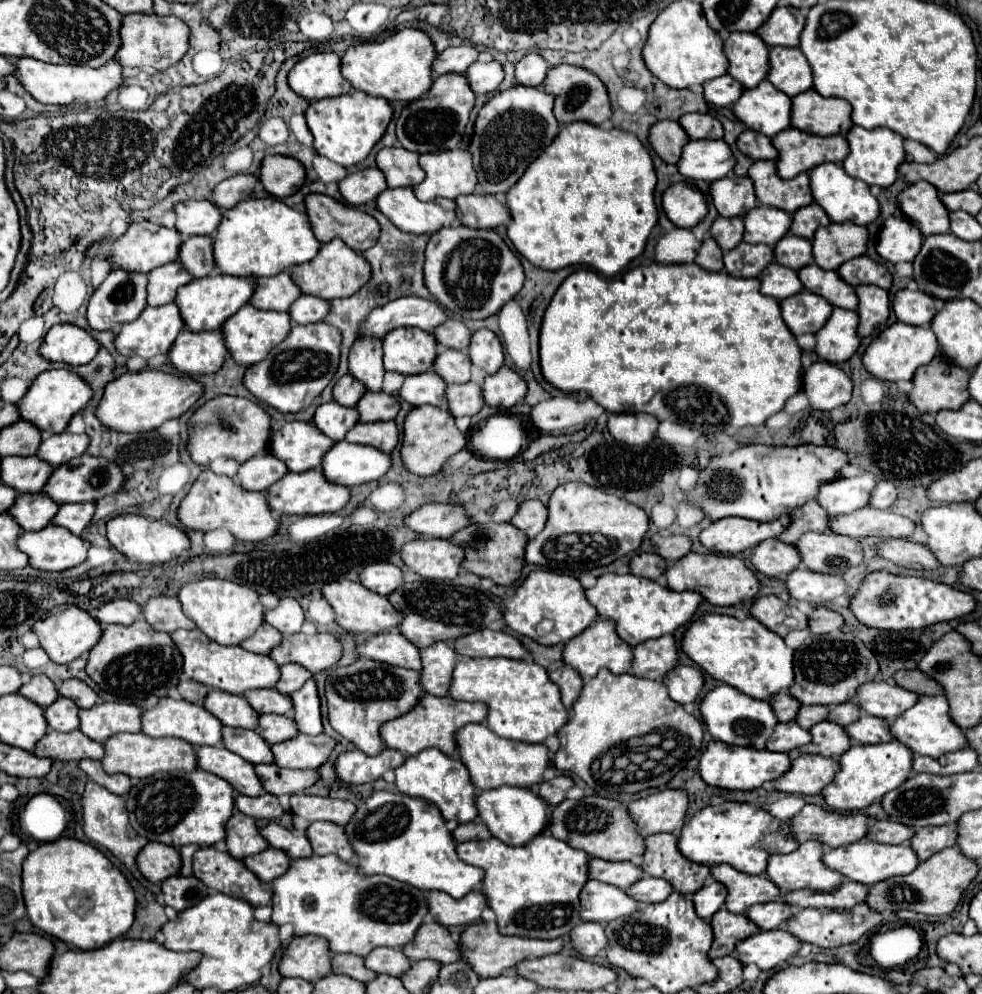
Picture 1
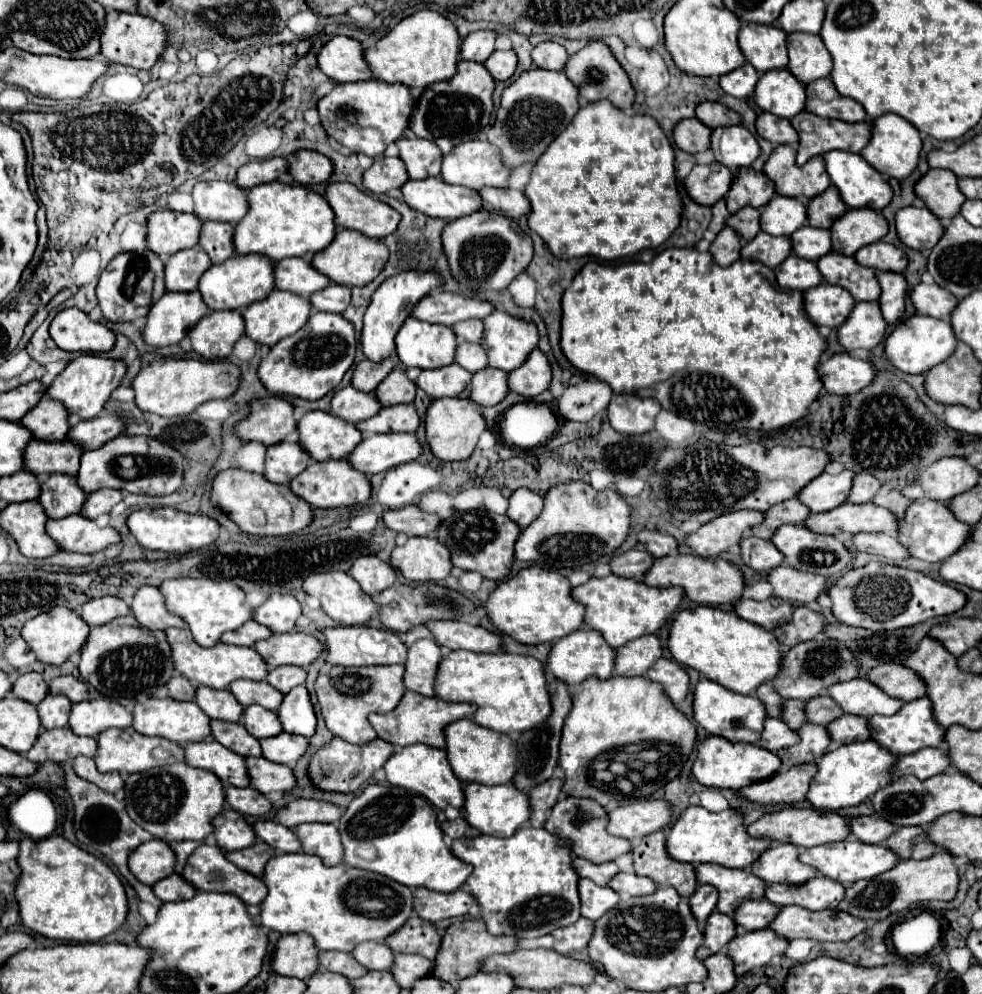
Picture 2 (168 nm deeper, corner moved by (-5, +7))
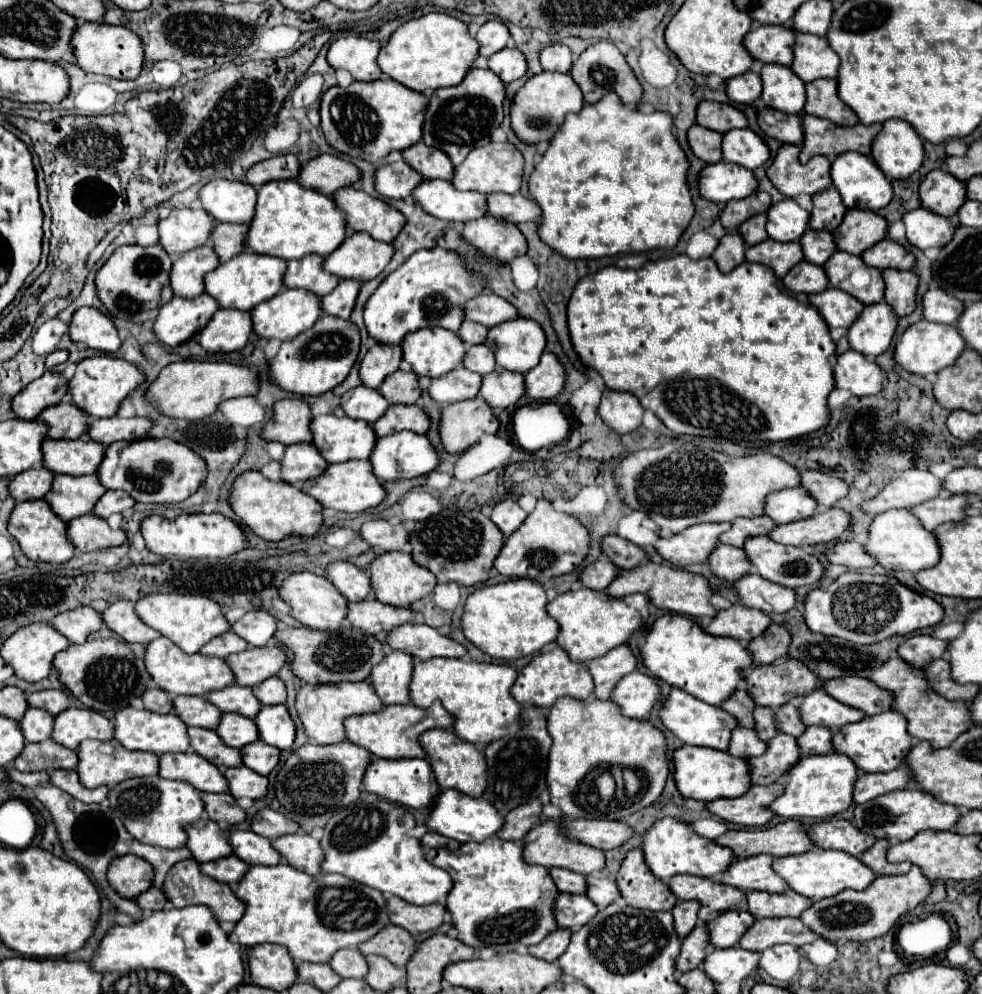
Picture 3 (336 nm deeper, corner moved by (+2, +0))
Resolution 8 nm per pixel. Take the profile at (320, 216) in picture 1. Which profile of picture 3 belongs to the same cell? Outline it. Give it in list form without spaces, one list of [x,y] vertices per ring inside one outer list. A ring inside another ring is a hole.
[[[342,188],[334,194],[334,198],[348,216],[348,228],[352,232],[364,230],[374,240],[392,242],[406,224],[406,216],[400,210],[378,198],[372,198],[362,190]]]

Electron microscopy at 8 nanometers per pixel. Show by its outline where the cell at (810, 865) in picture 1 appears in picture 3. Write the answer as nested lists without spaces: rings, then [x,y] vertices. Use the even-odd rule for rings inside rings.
[[[750,856],[744,860],[732,862],[718,880],[722,884],[734,886],[738,890],[766,890],[766,892],[784,892],[786,882],[780,876],[774,876],[770,868],[772,856]]]

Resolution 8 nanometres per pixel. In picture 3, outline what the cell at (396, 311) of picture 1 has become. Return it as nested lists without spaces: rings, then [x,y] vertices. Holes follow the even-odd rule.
[[[490,292],[490,294],[482,294],[466,302],[466,318],[482,322],[484,326],[492,328],[506,320],[518,318],[518,310],[502,296],[496,296]]]

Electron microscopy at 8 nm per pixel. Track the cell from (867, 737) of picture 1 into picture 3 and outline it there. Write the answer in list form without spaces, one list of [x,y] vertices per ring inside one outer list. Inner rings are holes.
[[[808,726],[804,730],[804,734],[798,736],[796,740],[798,740],[798,748],[800,748],[802,756],[832,752],[832,748],[830,748],[830,730],[828,728]]]

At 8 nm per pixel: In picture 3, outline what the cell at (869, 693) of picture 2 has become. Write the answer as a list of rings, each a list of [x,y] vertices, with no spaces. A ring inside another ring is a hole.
[[[822,690],[806,694],[798,710],[800,710],[800,720],[806,726],[814,724],[824,728],[842,728],[844,724],[858,722],[866,716],[856,708],[846,708],[846,704],[838,704],[838,700],[826,696]]]

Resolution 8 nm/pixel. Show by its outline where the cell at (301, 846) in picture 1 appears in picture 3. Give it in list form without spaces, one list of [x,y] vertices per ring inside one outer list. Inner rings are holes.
[[[236,830],[228,836],[228,842],[234,850],[234,856],[244,860],[246,864],[280,864],[282,858],[278,858],[278,852],[274,852],[272,842],[268,838],[262,838],[250,830]]]

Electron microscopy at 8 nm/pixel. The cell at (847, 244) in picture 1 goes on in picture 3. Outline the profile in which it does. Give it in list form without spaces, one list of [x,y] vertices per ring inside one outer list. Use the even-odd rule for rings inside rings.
[[[848,210],[842,224],[834,230],[834,242],[838,250],[850,254],[862,254],[886,236],[886,220],[870,210]]]

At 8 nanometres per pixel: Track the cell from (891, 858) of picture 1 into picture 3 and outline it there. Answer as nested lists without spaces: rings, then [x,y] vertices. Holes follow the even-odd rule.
[[[810,850],[806,854],[798,854],[798,856],[782,856],[782,858],[774,858],[772,868],[778,876],[782,876],[788,886],[810,898],[810,900],[822,900],[828,896],[834,896],[838,892],[842,892],[844,888],[852,888],[852,890],[864,890],[870,886],[870,882],[876,878],[874,872],[870,872],[870,868],[866,868],[858,858],[846,854],[846,852],[838,852],[838,850]]]

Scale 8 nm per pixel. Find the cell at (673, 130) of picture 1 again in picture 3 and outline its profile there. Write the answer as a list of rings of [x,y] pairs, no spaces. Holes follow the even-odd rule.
[[[694,124],[688,130],[688,142],[692,152],[708,164],[722,160],[722,134]]]

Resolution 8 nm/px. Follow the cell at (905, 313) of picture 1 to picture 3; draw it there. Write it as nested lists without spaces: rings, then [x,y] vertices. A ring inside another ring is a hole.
[[[930,288],[922,300],[924,318],[930,322],[942,324],[956,324],[960,314],[964,312],[964,302],[946,294],[940,288]]]

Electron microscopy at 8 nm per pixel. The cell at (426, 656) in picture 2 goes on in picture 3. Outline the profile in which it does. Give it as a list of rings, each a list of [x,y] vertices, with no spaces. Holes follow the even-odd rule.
[[[390,652],[382,664],[372,668],[368,682],[384,706],[408,704],[408,682],[412,668],[412,658],[404,652]]]

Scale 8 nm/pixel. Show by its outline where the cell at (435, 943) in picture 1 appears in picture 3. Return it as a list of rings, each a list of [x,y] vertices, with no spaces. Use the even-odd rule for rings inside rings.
[[[394,924],[382,928],[382,932],[378,932],[378,936],[366,940],[364,944],[358,946],[358,950],[368,956],[368,954],[376,954],[376,956],[384,956],[388,958],[394,966],[402,968],[406,966],[406,960],[410,960],[410,956],[416,950],[414,938],[410,934],[406,934],[406,930],[396,928]]]

